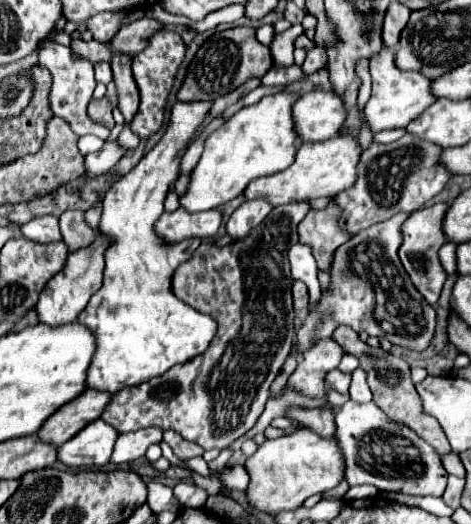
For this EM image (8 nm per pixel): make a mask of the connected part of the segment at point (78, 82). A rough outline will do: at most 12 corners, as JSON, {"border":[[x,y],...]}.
{"border":[[39,47],[53,75],[51,109],[77,135],[109,137],[87,117],[93,63],[71,47]]}

